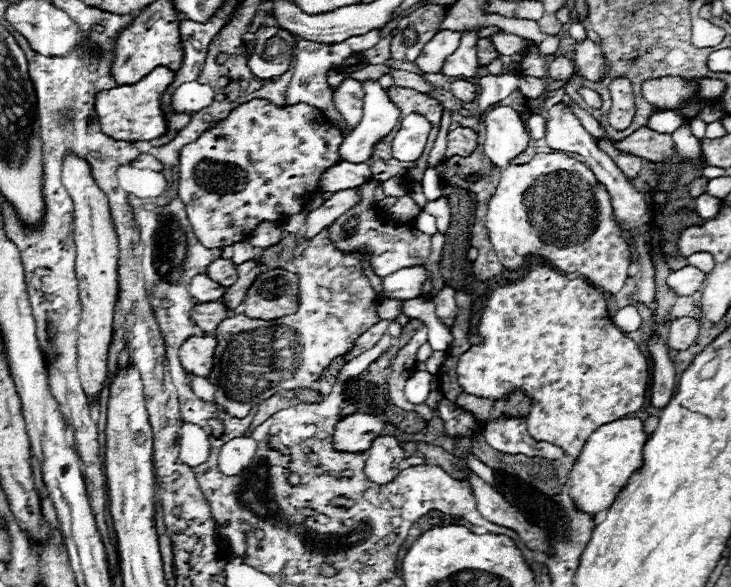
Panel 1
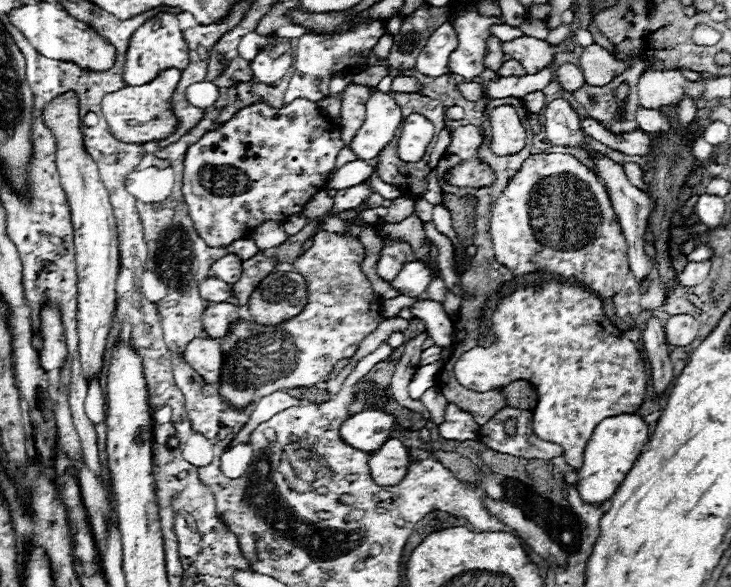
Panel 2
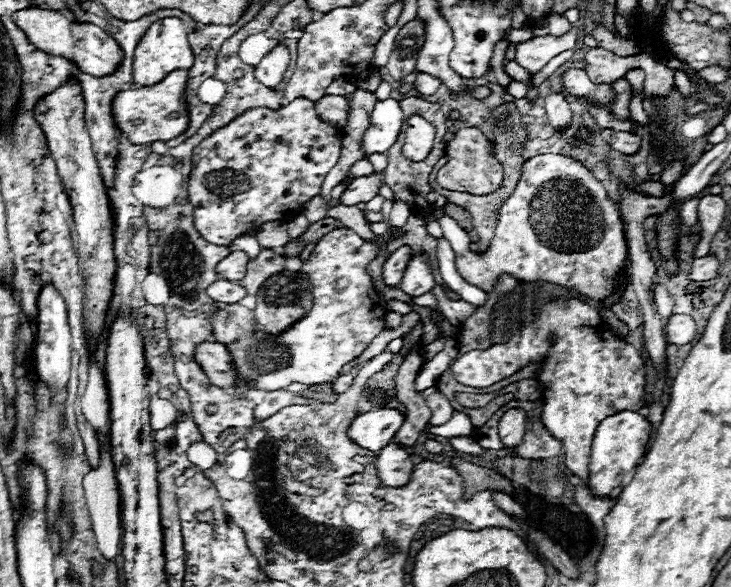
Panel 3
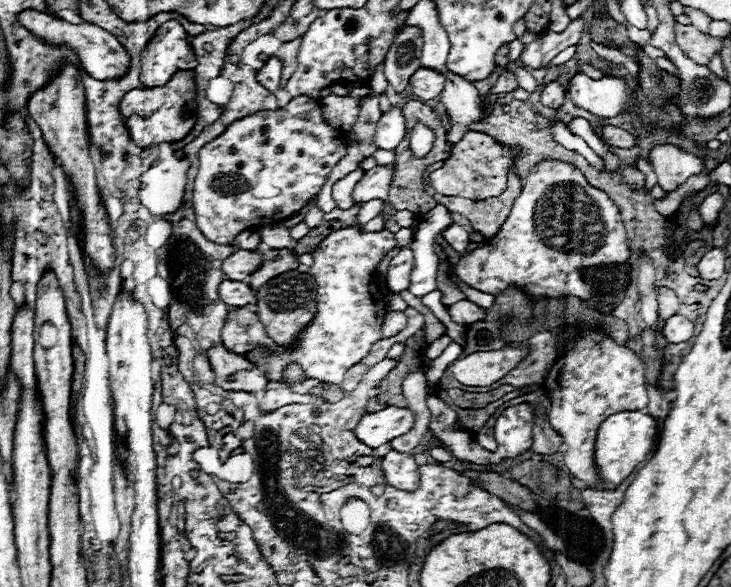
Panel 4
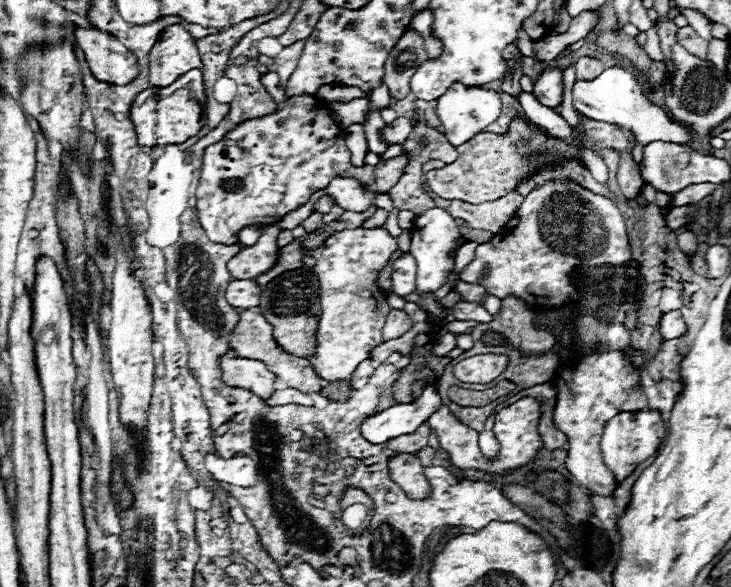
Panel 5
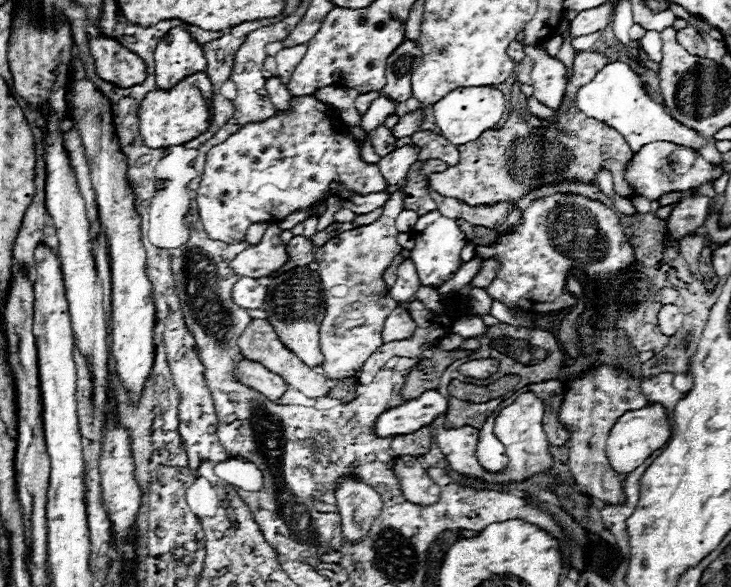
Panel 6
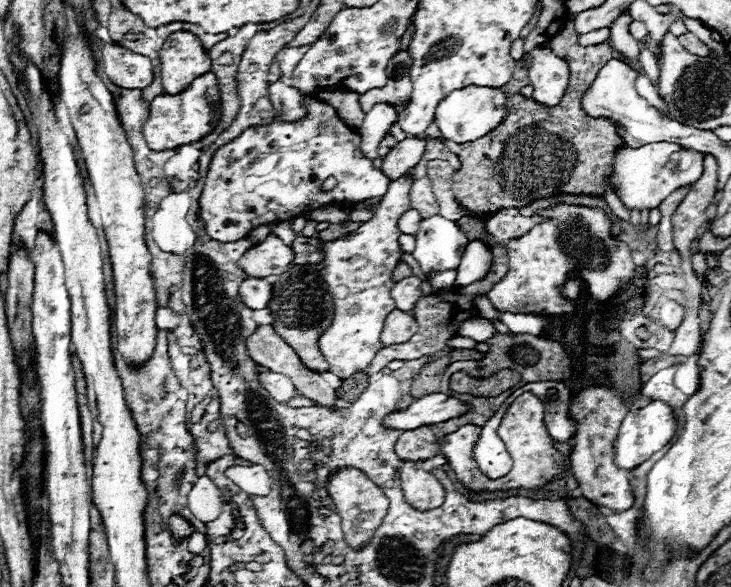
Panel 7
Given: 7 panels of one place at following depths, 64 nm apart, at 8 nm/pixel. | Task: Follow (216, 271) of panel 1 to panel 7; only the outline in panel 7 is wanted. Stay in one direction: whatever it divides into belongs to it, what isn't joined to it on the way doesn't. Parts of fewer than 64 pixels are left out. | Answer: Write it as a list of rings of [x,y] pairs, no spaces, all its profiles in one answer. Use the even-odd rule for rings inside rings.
[[[268,234],[264,242],[250,248],[242,258],[240,266],[244,272],[252,278],[266,278],[266,276],[280,276],[290,268],[294,260],[294,252],[290,246],[286,246],[278,236]]]

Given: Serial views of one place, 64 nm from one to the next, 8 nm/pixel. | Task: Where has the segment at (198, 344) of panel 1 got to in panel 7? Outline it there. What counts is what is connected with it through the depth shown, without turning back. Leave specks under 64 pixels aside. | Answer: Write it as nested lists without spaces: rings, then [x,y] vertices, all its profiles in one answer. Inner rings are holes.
[[[268,372],[262,374],[262,384],[266,386],[266,390],[270,392],[270,396],[278,402],[288,402],[292,396],[296,396],[296,388],[292,384],[292,380],[284,374],[276,374],[276,372]]]

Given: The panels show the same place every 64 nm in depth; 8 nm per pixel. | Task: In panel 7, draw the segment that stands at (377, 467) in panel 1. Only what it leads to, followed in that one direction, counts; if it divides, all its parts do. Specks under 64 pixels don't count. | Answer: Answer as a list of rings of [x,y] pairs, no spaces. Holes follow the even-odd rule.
[[[404,460],[398,474],[402,480],[402,492],[406,496],[406,502],[412,508],[426,512],[426,510],[442,506],[446,496],[444,486],[430,472],[422,470],[418,462]]]

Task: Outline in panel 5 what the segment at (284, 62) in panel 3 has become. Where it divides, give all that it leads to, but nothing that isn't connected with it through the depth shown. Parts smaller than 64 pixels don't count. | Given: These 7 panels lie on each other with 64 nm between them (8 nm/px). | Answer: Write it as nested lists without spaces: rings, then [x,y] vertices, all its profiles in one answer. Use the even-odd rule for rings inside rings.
[[[276,72],[264,74],[264,76],[262,76],[262,84],[264,84],[264,88],[270,92],[270,96],[274,96],[274,102],[276,102],[276,104],[284,102],[284,90],[282,90],[282,86],[280,86],[280,82],[278,82],[278,74],[276,74]]]

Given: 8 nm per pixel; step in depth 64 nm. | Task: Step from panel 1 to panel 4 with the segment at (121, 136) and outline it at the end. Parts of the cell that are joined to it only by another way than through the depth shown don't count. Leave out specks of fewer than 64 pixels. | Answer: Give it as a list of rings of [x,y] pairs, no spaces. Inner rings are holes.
[[[194,70],[176,72],[174,78],[166,86],[154,86],[154,88],[136,88],[124,96],[120,102],[120,114],[124,116],[134,144],[140,148],[144,146],[156,146],[164,142],[180,142],[184,140],[196,120],[190,120],[192,112],[188,108],[188,102],[196,100],[196,80]]]

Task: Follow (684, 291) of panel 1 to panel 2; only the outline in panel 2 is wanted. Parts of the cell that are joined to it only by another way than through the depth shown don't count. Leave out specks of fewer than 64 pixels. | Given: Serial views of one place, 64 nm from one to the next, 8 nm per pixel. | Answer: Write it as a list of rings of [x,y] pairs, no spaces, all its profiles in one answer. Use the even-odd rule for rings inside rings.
[[[688,262],[688,266],[676,276],[676,280],[682,284],[682,286],[696,286],[700,282],[704,282],[708,278],[712,270],[712,262]]]

